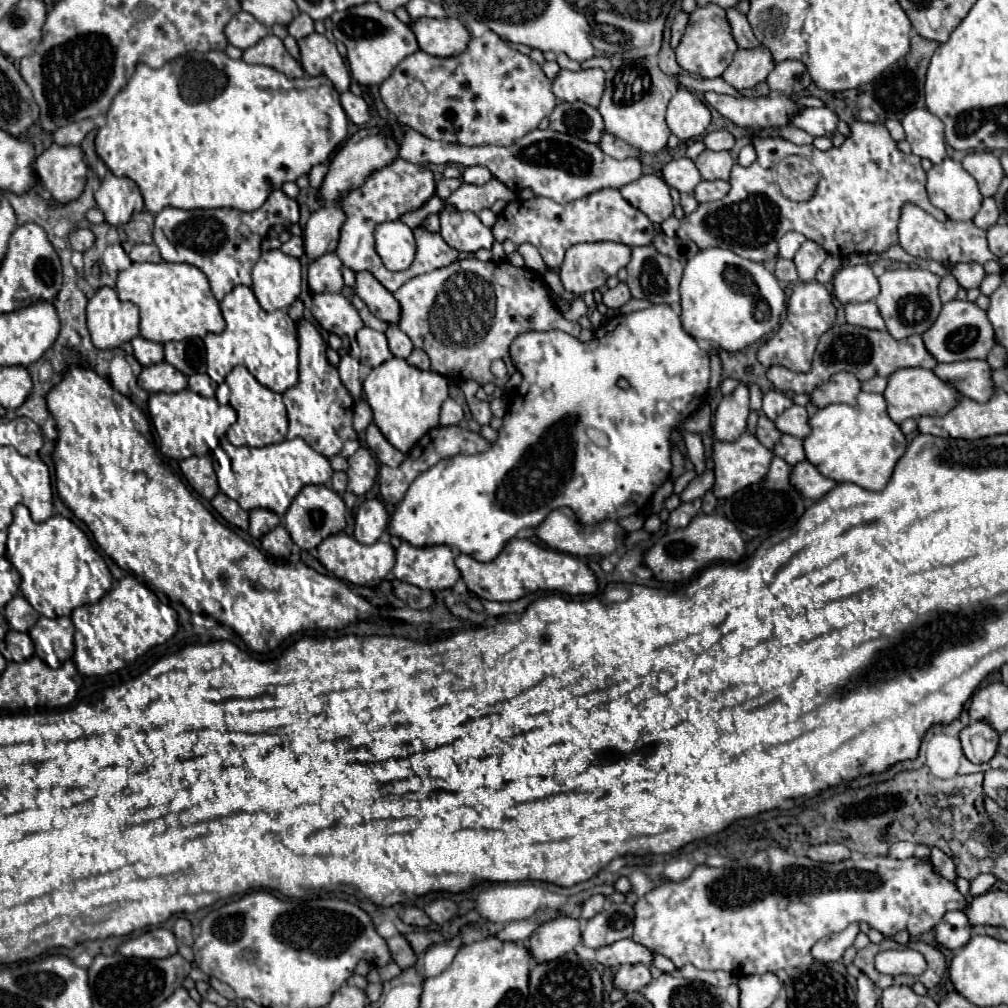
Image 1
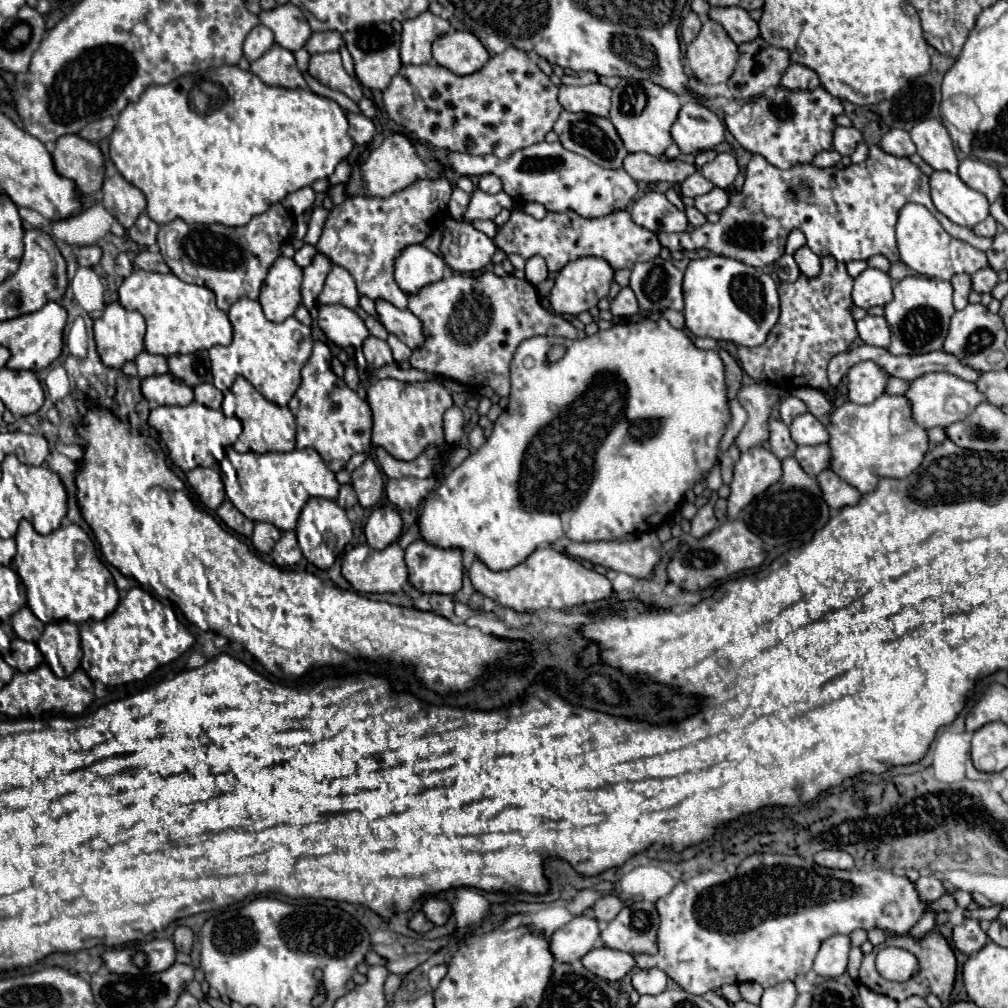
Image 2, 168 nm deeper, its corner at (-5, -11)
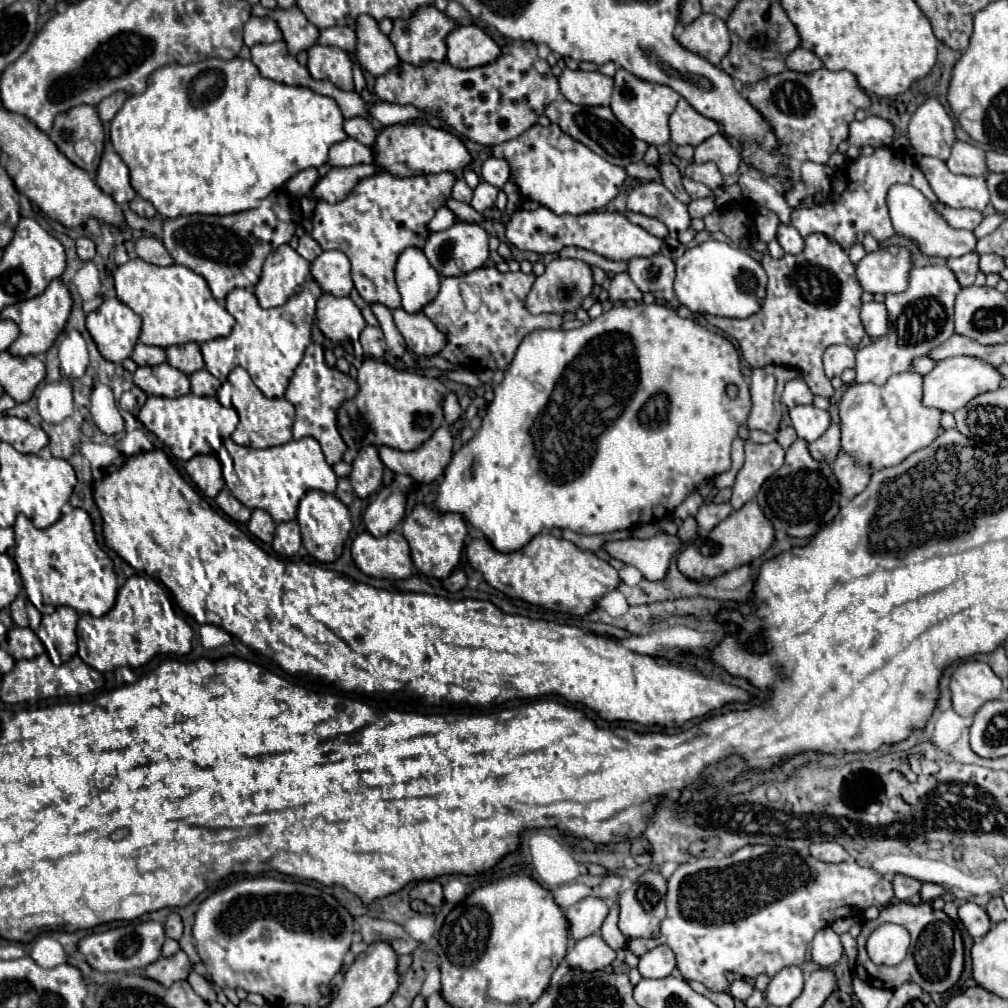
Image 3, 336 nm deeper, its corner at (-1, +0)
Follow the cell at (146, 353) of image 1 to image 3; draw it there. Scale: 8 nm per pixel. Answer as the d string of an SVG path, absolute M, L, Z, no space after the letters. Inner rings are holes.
M136 343L132 359L136 361L136 365L144 367L144 365L160 365L166 361L166 353L162 347L150 347L144 343Z

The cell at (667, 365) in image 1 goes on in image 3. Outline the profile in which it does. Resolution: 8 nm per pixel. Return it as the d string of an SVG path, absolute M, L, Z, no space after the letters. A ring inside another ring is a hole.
M636 303L634 307L614 305L610 311L602 313L596 319L590 319L578 329L570 331L536 329L528 333L518 345L518 351L504 375L504 381L494 389L494 401L488 405L488 413L482 419L482 427L476 431L476 435L470 439L468 445L464 445L460 451L454 453L450 465L446 467L446 475L438 487L434 509L438 513L462 515L464 521L474 529L482 531L484 537L490 541L490 545L500 553L512 553L522 549L534 535L542 533L542 529L558 527L586 535L632 529L638 527L638 523L640 525L650 523L652 513L654 521L670 515L684 501L684 497L696 489L696 485L702 479L710 479L730 469L730 447L740 423L746 421L748 411L750 411L750 393L748 383L740 373L740 357L736 347L728 339L708 331L696 321L678 317L676 311L672 311L666 305L658 303L652 305ZM732 383L738 387L736 399L730 399L726 393L726 387Z

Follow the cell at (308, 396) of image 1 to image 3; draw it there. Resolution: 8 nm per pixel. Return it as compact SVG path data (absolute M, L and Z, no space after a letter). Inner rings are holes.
M310 343L286 389L286 399L296 407L294 439L314 437L320 443L326 461L330 465L338 463L346 451L346 443L342 441L340 431L338 431L336 411L342 405L342 401L348 401L356 395L358 395L358 383L350 375L340 373L336 367L328 367L324 361L322 347L318 343Z

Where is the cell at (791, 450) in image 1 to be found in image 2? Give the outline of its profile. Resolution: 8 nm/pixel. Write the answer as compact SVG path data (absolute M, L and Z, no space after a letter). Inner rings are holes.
M828 444L820 446L798 446L794 458L800 462L806 474L818 476L822 470L826 470L832 462L832 452Z

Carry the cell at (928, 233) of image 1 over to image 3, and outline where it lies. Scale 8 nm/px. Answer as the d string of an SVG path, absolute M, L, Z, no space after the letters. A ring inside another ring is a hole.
M894 185L888 193L888 209L890 209L890 219L894 225L894 231L902 237L912 239L920 253L926 257L962 257L966 253L972 253L976 249L976 237L972 231L964 229L954 229L946 223L946 219L932 207L932 203L912 185Z

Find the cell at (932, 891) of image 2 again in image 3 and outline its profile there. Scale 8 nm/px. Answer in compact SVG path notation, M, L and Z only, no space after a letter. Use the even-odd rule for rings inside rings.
M896 875L892 885L894 885L894 895L900 901L908 901L912 895L916 895L920 891L922 881L918 881L914 877L908 877L908 875Z

